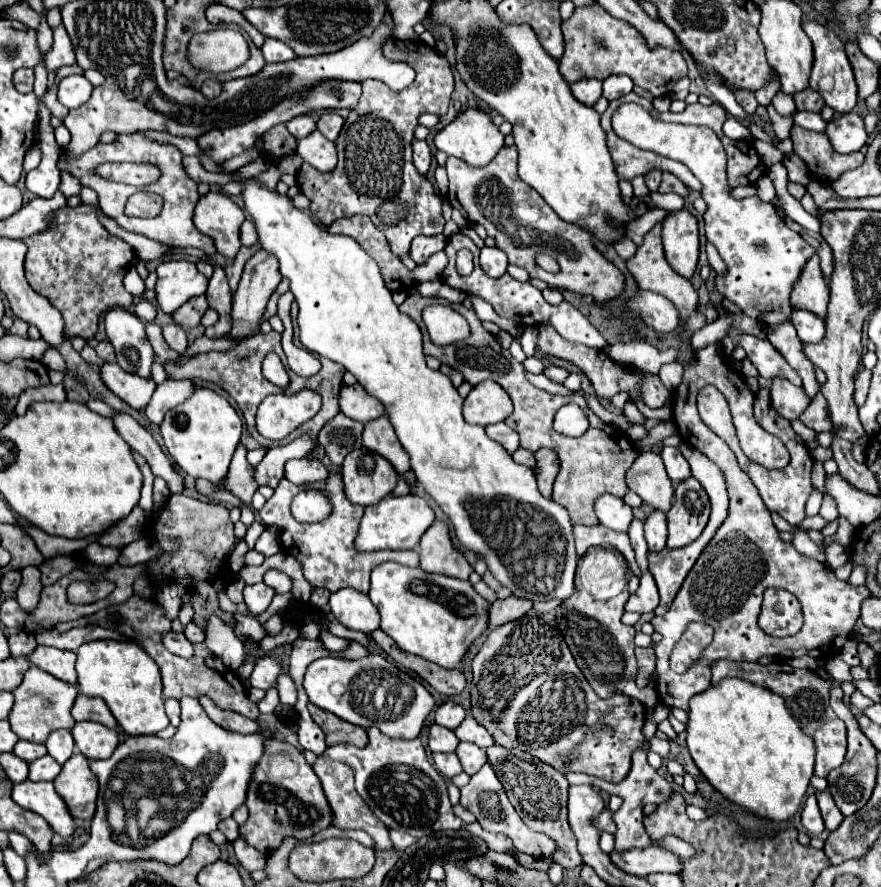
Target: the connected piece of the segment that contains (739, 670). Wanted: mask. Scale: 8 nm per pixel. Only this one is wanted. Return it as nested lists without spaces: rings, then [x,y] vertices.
[[[717,660],[711,664],[711,684],[715,686],[721,678],[741,678],[751,684],[757,684],[761,688],[767,688],[781,698],[785,698],[785,704],[791,712],[791,716],[799,722],[801,730],[813,738],[817,758],[815,758],[815,776],[825,778],[833,768],[839,768],[845,762],[847,752],[847,732],[845,724],[835,716],[835,712],[829,706],[829,688],[831,682],[823,680],[817,672],[805,670],[805,668],[793,668],[787,662],[781,664],[767,664],[761,666],[757,662],[731,662],[731,660]]]

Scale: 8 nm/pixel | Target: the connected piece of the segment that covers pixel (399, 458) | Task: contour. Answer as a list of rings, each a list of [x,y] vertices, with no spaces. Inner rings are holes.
[[[387,416],[375,418],[365,424],[363,446],[381,454],[383,458],[387,458],[399,474],[405,474],[409,470],[409,458],[407,458],[403,446],[399,444],[395,430]]]

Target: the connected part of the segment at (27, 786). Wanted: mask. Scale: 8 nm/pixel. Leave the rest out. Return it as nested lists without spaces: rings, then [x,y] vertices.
[[[25,780],[13,786],[11,796],[21,808],[43,816],[51,830],[61,838],[69,838],[73,834],[75,820],[71,818],[71,814],[67,814],[67,806],[63,798],[55,792],[53,782]]]

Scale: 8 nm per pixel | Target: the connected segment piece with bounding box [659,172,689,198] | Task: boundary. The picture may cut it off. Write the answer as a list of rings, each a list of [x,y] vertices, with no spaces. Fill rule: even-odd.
[[[663,172],[663,182],[659,186],[659,192],[675,192],[683,198],[689,196],[689,188],[677,176],[673,176],[671,172]]]

